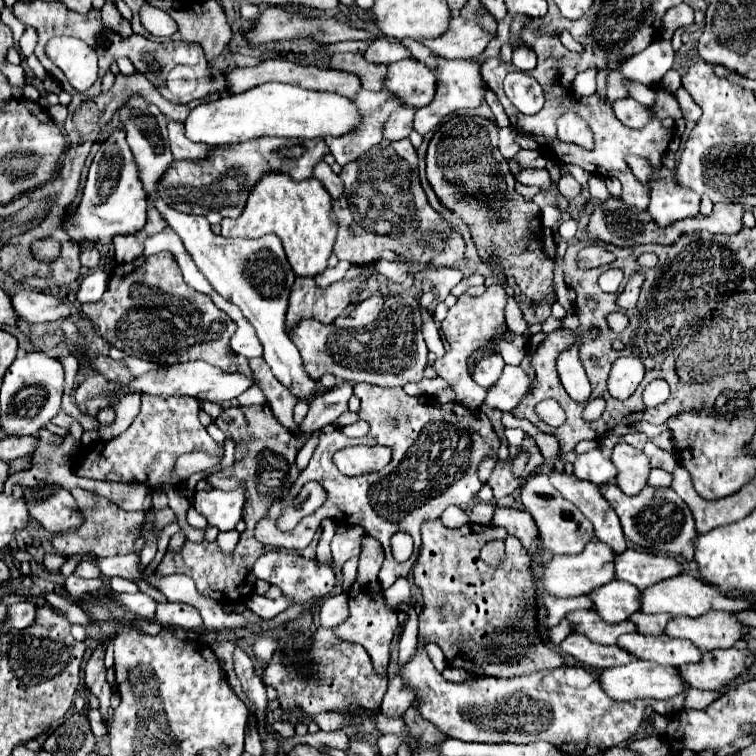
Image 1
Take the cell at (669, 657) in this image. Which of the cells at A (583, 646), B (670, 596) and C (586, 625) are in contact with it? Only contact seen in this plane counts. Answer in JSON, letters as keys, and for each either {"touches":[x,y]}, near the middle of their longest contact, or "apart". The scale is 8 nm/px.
{"A":{"touches":[626,651]},"B":"apart","C":{"touches":[622,634]}}

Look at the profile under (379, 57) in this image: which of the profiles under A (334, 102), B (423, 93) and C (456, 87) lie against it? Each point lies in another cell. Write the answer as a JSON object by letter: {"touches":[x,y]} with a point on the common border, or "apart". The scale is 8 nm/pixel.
{"A":"apart","B":{"touches":[398,60]},"C":{"touches":[406,48]}}

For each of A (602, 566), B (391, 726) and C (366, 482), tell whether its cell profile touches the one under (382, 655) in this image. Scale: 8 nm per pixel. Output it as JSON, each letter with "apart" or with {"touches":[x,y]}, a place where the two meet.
{"A":"apart","B":"apart","C":{"touches":[383,559]}}

